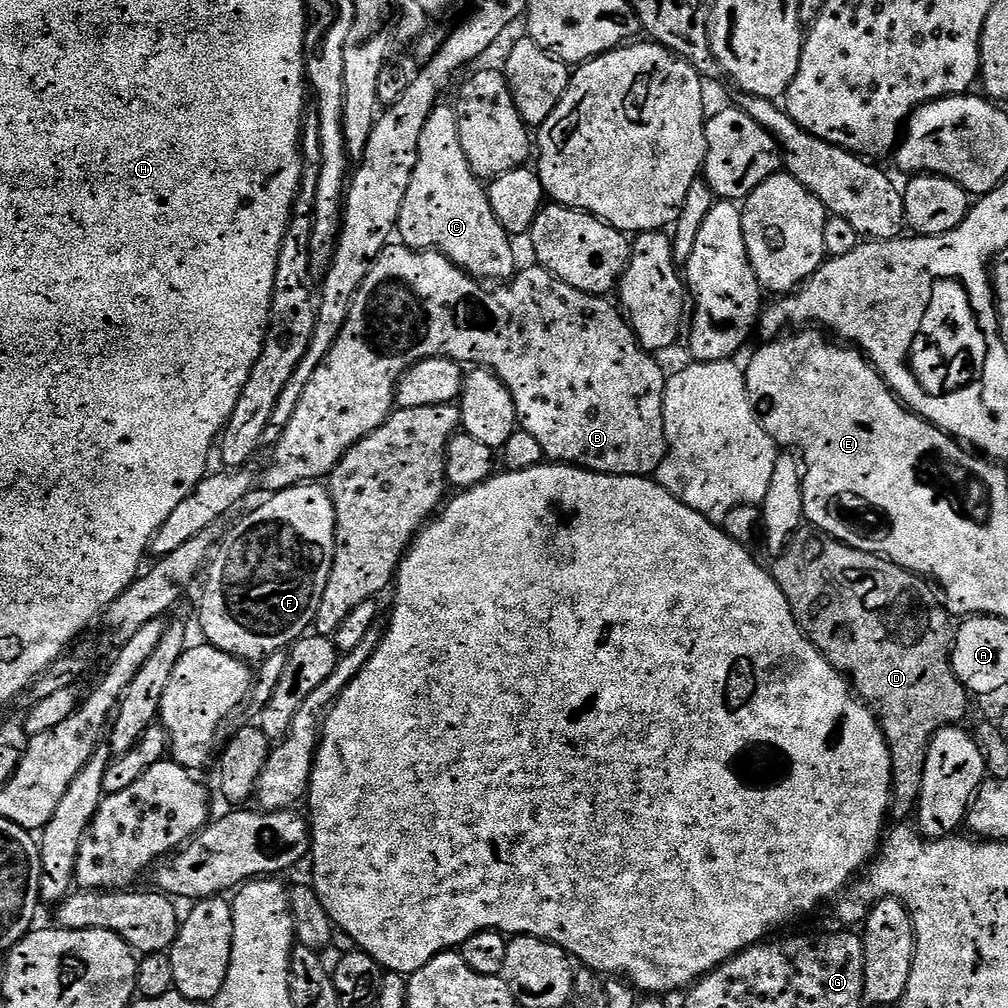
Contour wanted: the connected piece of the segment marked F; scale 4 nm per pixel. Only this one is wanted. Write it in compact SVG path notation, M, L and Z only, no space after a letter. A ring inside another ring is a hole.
M323 483L295 484L292 488L271 493L267 499L249 516L242 517L229 530L225 540L223 537L219 541L218 551L211 557L207 569L209 596L200 600L203 639L245 662L260 662L272 652L287 649L315 625L336 549L336 511L332 496Z

